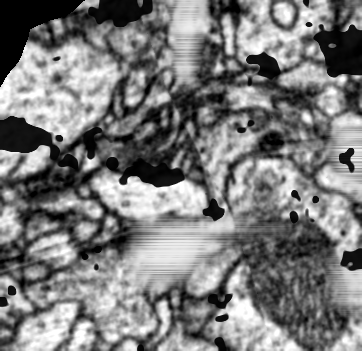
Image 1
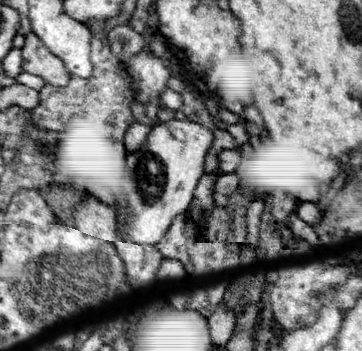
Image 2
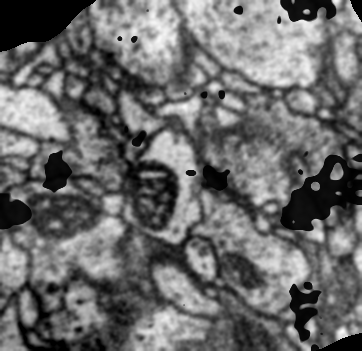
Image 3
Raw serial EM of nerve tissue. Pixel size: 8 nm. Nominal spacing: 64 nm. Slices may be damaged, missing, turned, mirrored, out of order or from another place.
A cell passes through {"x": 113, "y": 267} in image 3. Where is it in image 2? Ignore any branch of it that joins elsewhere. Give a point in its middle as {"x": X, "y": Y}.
{"x": 42, "y": 159}

